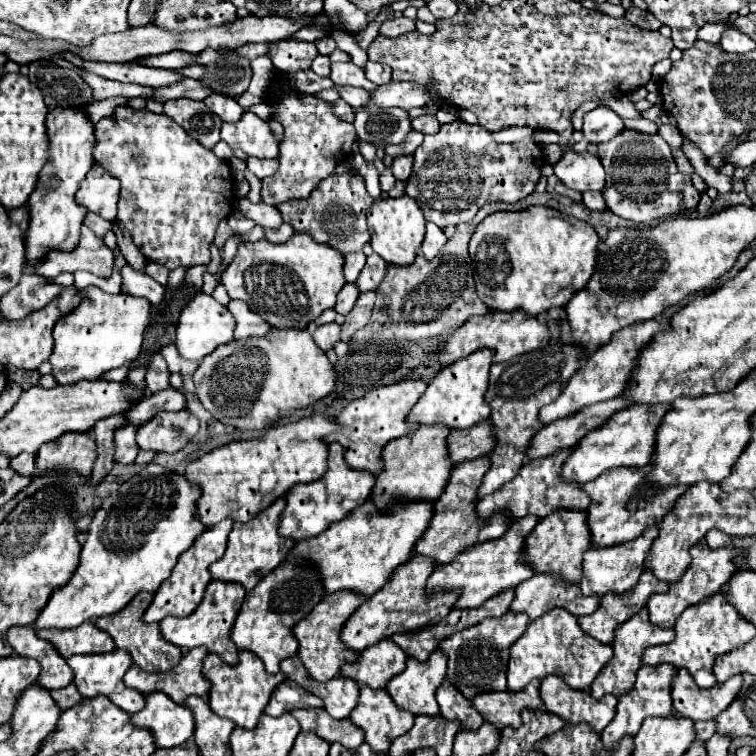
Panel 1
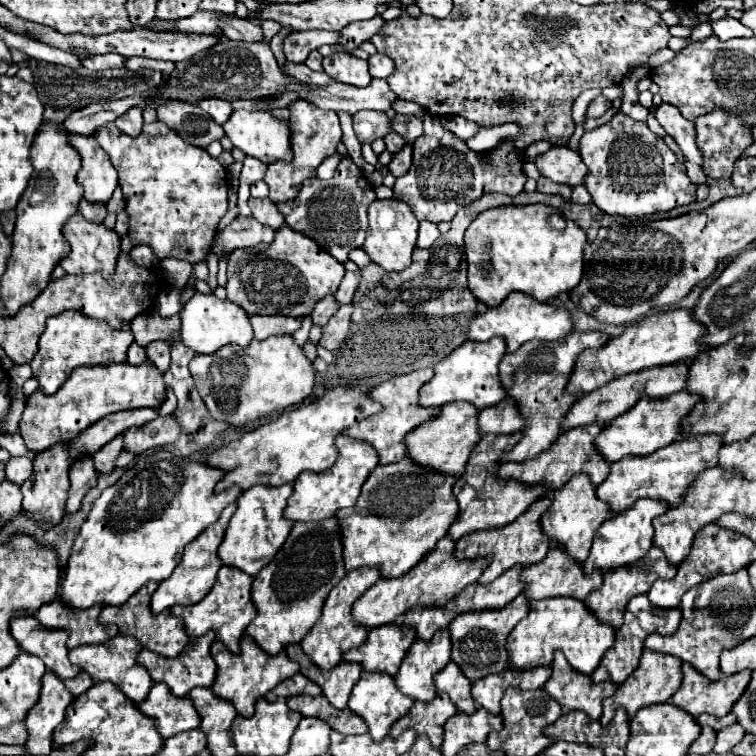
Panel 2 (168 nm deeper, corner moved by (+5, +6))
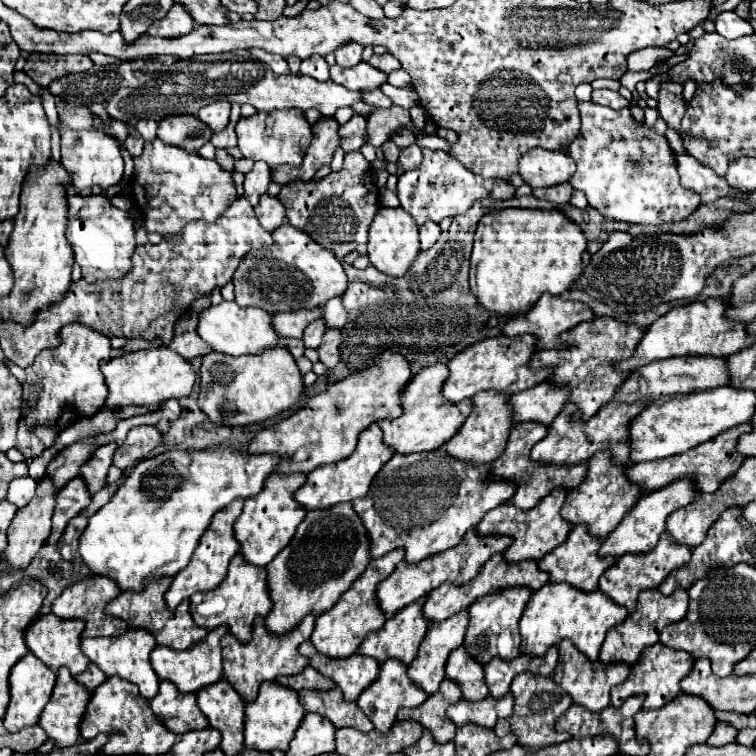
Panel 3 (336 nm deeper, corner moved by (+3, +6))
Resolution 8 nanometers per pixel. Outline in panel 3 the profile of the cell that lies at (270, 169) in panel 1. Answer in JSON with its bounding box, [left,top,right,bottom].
[244,161,270,205]

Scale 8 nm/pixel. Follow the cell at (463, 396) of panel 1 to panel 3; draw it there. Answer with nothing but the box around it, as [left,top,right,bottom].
[442,335,546,403]

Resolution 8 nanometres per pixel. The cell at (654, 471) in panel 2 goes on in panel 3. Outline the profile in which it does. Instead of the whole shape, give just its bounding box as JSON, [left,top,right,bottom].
[626,423,750,493]

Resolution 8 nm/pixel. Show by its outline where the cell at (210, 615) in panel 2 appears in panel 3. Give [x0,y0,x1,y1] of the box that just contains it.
[194,555,272,643]

